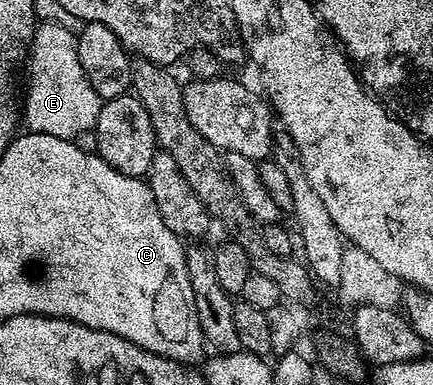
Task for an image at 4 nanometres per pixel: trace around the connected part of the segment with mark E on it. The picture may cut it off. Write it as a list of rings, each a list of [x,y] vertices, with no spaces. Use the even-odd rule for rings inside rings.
[[[40,21],[36,25],[29,47],[31,83],[21,106],[21,114],[30,133],[74,140],[81,132],[95,129],[104,99],[93,92],[89,76],[85,76],[85,68],[81,68],[81,56],[77,56],[78,43],[78,33],[61,24]]]

